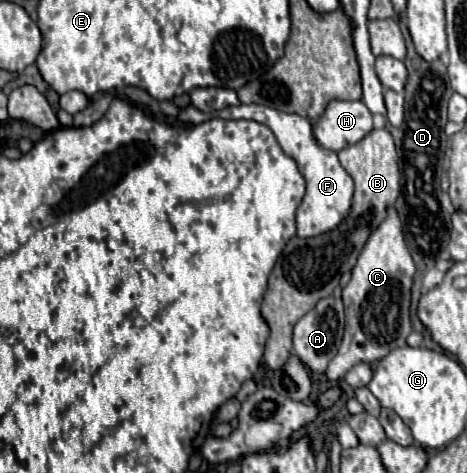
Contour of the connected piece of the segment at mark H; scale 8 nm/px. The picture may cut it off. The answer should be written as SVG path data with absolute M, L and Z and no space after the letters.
M330 101L324 115L314 123L314 137L318 139L318 143L326 149L332 151L340 151L348 145L358 143L364 135L368 135L372 131L372 113L368 111L368 107L362 101Z

